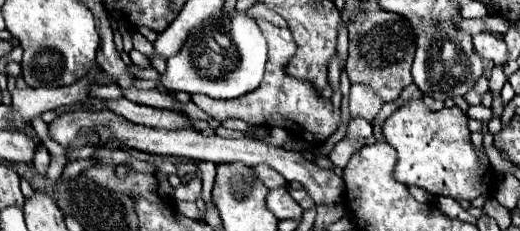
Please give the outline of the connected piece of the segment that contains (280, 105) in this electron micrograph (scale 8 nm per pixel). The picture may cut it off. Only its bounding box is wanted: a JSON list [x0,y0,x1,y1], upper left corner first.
[192,19,342,147]

